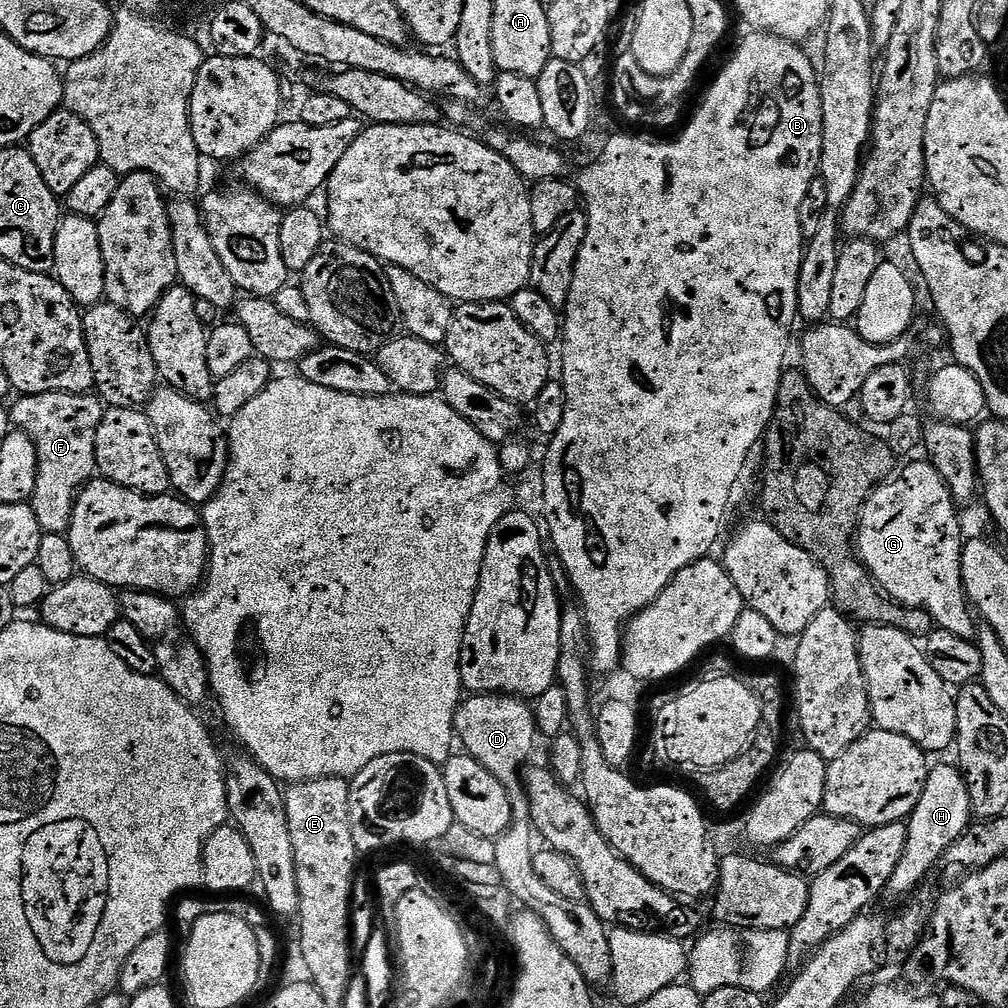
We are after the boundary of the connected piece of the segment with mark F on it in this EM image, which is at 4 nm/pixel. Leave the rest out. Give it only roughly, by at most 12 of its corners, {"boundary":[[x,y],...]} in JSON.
{"boundary":[[99,395],[13,399],[36,447],[30,501],[41,533],[65,535],[97,475]]}

